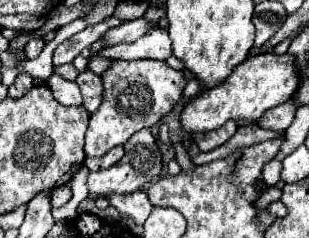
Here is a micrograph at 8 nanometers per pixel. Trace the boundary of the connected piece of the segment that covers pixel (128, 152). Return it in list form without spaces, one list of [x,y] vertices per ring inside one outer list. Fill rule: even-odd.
[[[140,130],[124,144],[124,156],[120,162],[116,162],[108,170],[90,172],[88,188],[92,194],[98,194],[98,196],[102,196],[102,194],[104,196],[130,194],[130,192],[142,190],[146,184],[158,180],[160,174],[162,174],[162,154],[156,146],[156,138],[150,134],[150,130]]]

